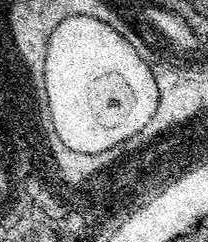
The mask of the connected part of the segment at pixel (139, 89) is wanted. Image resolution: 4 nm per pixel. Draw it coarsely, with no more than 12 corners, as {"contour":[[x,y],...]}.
{"contour":[[107,19],[46,51],[60,136],[97,157],[138,136],[159,90]]}

